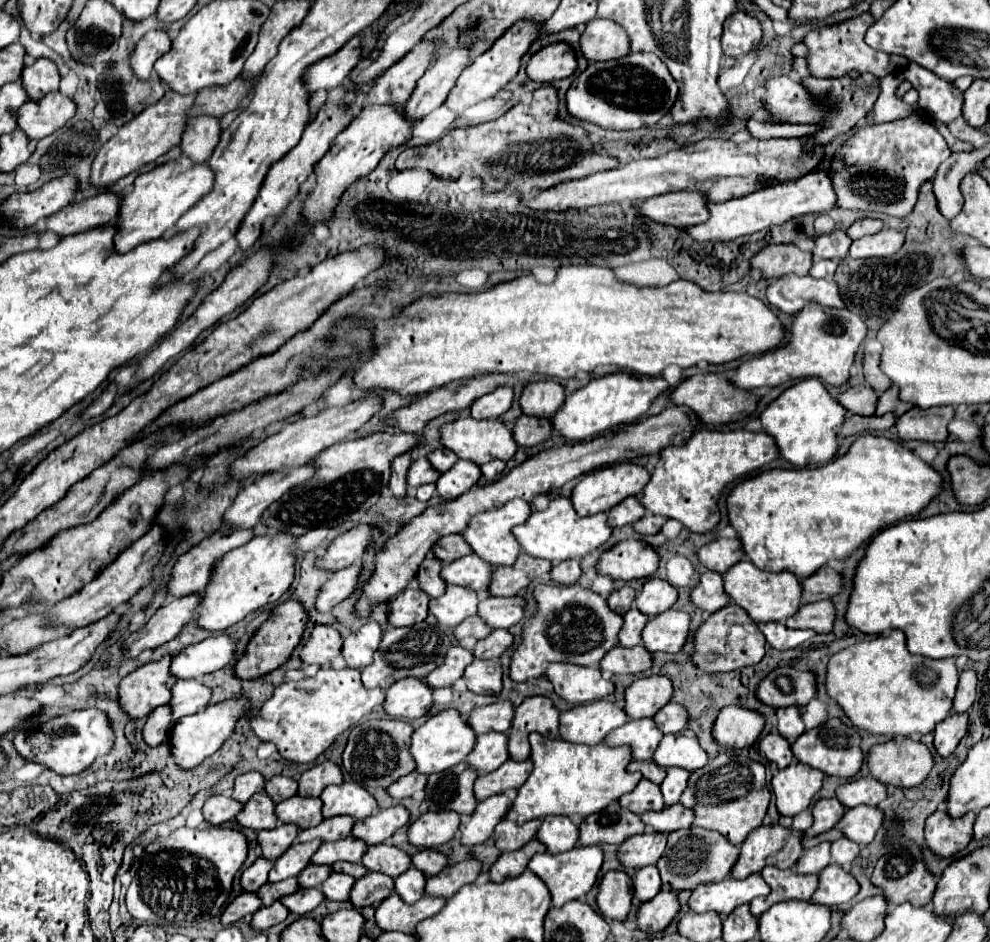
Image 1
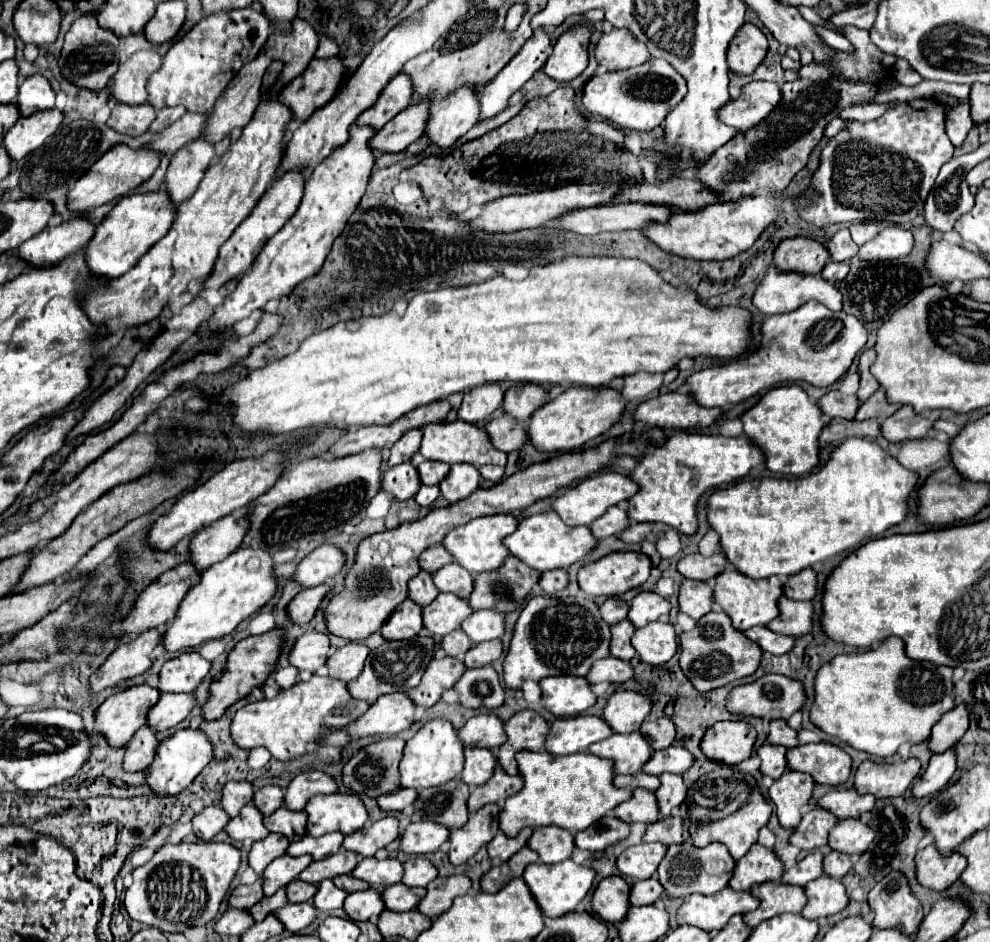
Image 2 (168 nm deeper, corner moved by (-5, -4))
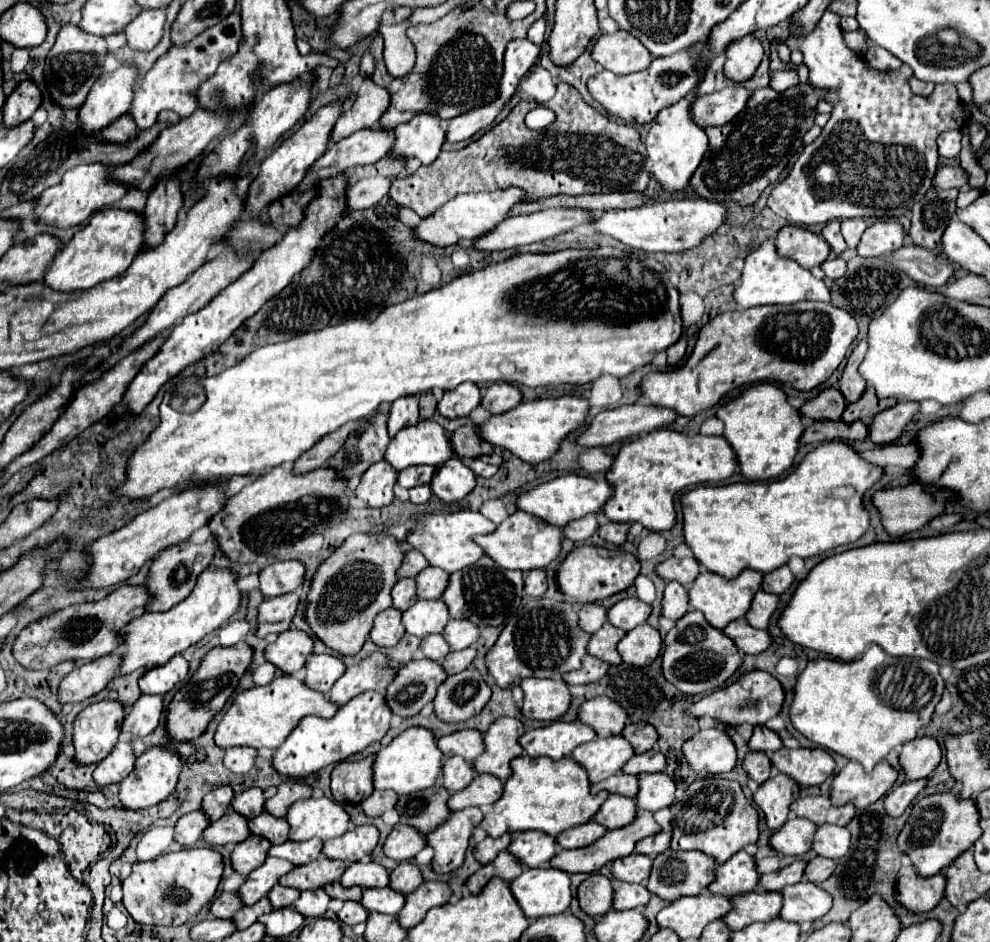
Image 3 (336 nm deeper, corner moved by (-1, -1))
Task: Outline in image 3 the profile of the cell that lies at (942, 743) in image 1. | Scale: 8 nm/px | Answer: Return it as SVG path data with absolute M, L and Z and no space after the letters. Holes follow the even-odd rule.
M927 776L927 780L903 782L893 792L889 792L887 798L885 798L885 810L887 810L887 814L899 818L907 810L907 806L913 802L913 798L927 786L929 780L931 780L931 776Z

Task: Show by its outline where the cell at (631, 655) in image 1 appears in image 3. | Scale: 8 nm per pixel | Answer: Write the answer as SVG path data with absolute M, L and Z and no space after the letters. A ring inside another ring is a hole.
M585 656L583 660L583 668L581 670L573 670L567 672L567 676L563 676L563 680L573 686L573 684L591 684L601 680L601 676L605 676L605 672L609 672L611 664L605 664L603 660L597 660L595 656Z

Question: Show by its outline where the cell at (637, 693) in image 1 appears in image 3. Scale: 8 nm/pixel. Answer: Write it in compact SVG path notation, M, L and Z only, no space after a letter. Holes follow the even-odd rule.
M597 696L587 700L579 708L579 720L595 728L595 732L601 738L607 738L613 734L621 734L629 718L625 708L621 708L621 704L617 704L615 700L609 700L607 696Z

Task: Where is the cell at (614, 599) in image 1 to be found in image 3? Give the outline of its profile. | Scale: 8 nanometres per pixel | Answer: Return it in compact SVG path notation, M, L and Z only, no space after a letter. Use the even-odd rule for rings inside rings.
M599 602L593 604L585 604L579 610L579 626L585 632L597 632L597 628L601 628L605 624L605 616L607 616L607 608L601 606Z

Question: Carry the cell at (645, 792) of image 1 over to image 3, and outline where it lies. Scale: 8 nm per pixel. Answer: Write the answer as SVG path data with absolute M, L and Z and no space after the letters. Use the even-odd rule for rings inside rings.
M611 794L603 802L601 810L595 814L595 820L599 824L607 826L609 830L613 830L613 828L621 828L621 826L633 822L635 814L637 814L637 804L633 798Z

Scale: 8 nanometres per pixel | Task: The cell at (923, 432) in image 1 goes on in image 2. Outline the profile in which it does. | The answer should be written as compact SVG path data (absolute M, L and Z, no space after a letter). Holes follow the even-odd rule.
M903 405L895 415L887 417L881 423L881 435L889 441L889 443L903 443L909 439L923 439L927 437L931 425L939 419L937 409L933 411L923 411L923 413L915 413L913 407Z

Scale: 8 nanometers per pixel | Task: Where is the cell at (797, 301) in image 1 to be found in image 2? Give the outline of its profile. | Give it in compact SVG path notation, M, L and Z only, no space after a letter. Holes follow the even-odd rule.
M775 265L767 267L767 273L763 277L763 281L757 285L755 293L753 293L753 305L765 313L765 315L775 315L775 313L789 313L795 311L797 307L801 307L807 301L819 301L825 307L829 307L831 311L839 311L841 309L841 293L827 283L821 275L801 275L801 273L781 273Z

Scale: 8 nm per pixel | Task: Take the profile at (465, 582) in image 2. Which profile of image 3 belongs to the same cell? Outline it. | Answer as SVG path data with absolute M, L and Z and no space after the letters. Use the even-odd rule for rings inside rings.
M427 566L425 570L421 570L415 576L415 582L417 582L417 596L419 598L435 600L435 598L441 598L441 592L445 592L445 588L449 584L449 572L445 572L443 568Z

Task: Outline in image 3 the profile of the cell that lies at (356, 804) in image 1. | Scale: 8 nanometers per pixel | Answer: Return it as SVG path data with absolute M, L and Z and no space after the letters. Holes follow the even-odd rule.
M325 796L297 800L285 818L291 826L289 840L297 842L311 838L321 838L325 842L337 838L349 830L351 822L351 816L343 810L343 806Z

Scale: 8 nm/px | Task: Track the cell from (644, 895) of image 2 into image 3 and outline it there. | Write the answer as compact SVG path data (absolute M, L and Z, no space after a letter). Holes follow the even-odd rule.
M613 882L613 906L615 910L631 910L631 908L643 908L651 892L647 890L645 884L625 884L625 882Z

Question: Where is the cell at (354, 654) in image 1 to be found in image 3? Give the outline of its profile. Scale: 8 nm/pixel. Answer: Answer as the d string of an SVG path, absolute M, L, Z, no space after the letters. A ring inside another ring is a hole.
M311 654L307 660L307 676L305 676L305 684L313 690L319 690L323 694L327 694L333 684L337 682L337 678L341 678L341 672L345 672L345 662L339 656L331 656L331 654Z

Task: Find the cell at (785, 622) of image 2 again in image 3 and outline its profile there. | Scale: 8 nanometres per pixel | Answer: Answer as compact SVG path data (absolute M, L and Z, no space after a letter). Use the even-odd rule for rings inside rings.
M759 590L759 592L755 594L755 598L753 598L751 610L747 612L747 622L749 622L753 628L767 630L769 620L771 620L771 616L775 614L775 610L777 610L777 596Z

